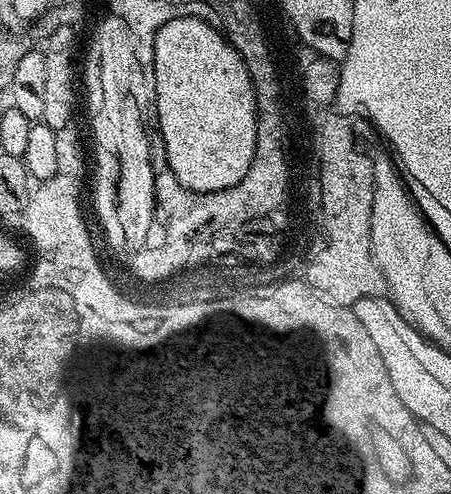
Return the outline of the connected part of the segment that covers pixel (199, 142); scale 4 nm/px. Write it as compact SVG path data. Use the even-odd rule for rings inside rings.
M201 16L164 22L154 43L154 89L158 103L158 132L167 148L170 172L185 191L214 192L236 186L248 174L258 144L258 103L246 64L218 29Z

